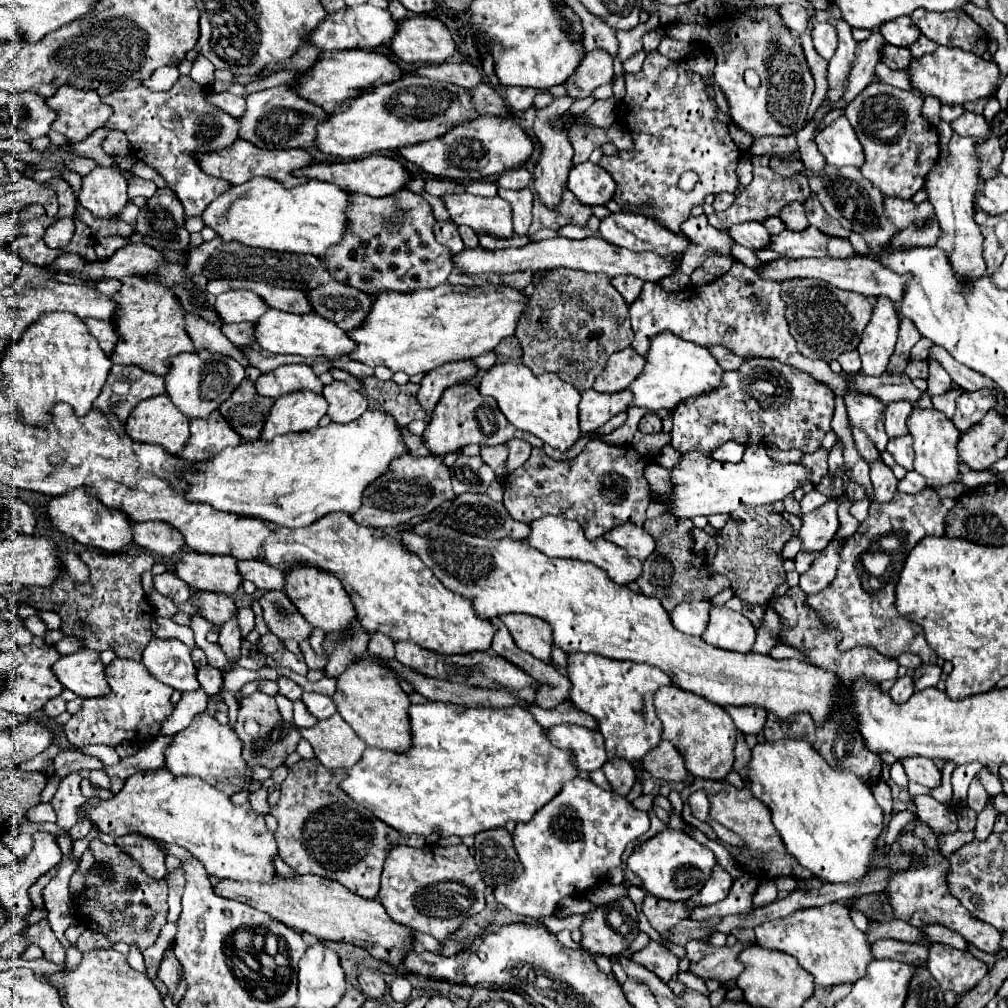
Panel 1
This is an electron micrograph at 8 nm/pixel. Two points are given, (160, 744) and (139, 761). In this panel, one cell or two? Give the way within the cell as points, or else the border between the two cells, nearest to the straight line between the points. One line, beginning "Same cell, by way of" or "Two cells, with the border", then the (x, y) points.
Same cell, by way of (151, 757)

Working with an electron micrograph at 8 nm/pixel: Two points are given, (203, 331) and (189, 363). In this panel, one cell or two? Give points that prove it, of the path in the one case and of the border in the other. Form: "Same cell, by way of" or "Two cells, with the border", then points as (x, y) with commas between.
Two cells, with the border (195, 351), (208, 350), (208, 352), (211, 352), (212, 354), (219, 354), (220, 356), (227, 356), (236, 359), (245, 368)

